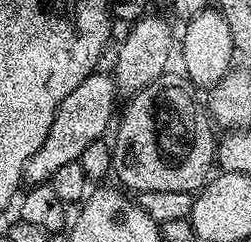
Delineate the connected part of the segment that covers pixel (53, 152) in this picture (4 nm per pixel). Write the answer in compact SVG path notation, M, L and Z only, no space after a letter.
M101 74L88 75L72 93L67 93L67 97L55 113L55 121L51 121L47 141L43 141L41 148L27 161L23 176L26 184L36 185L50 182L62 165L78 162L83 149L87 149L87 145L91 145L91 141L106 138L105 130L108 129L109 122L111 122L111 127L115 119L115 112L118 110L119 92L117 84L113 82L112 74Z

